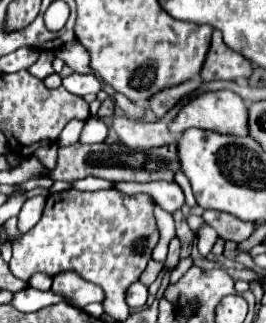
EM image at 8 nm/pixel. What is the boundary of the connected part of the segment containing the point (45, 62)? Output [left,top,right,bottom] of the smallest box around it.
[28,51,56,79]

